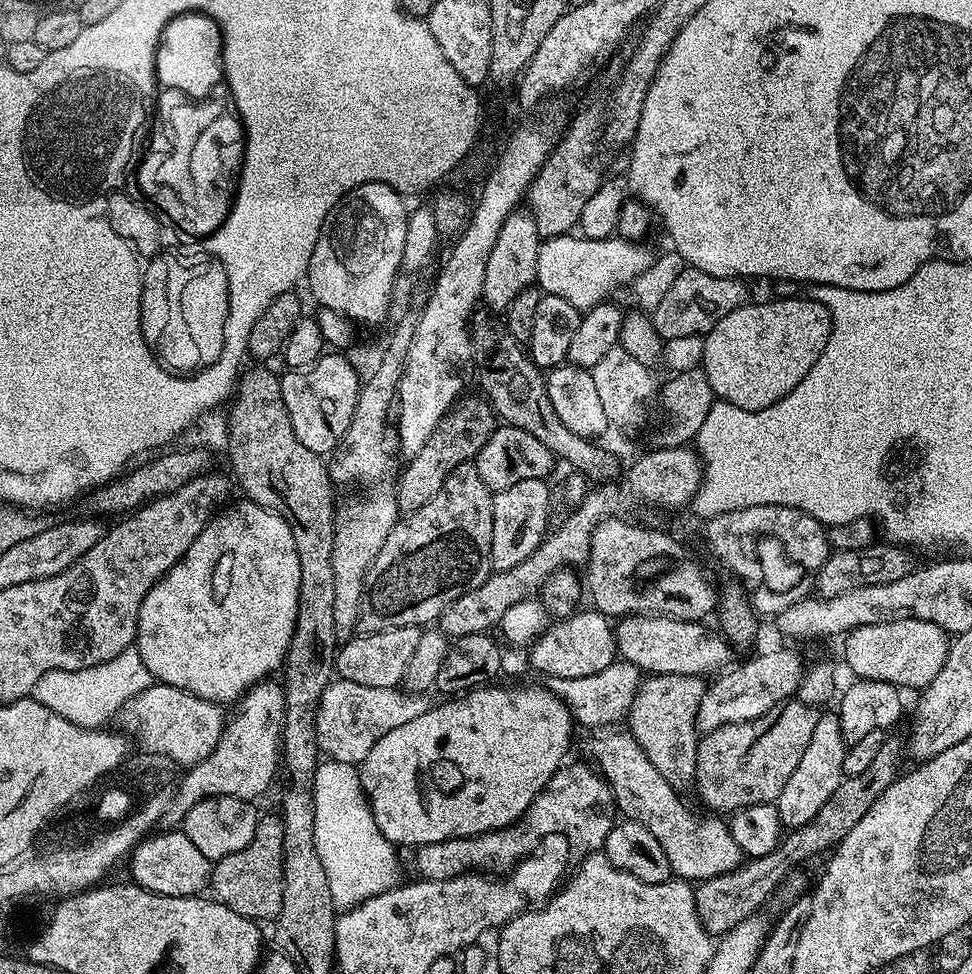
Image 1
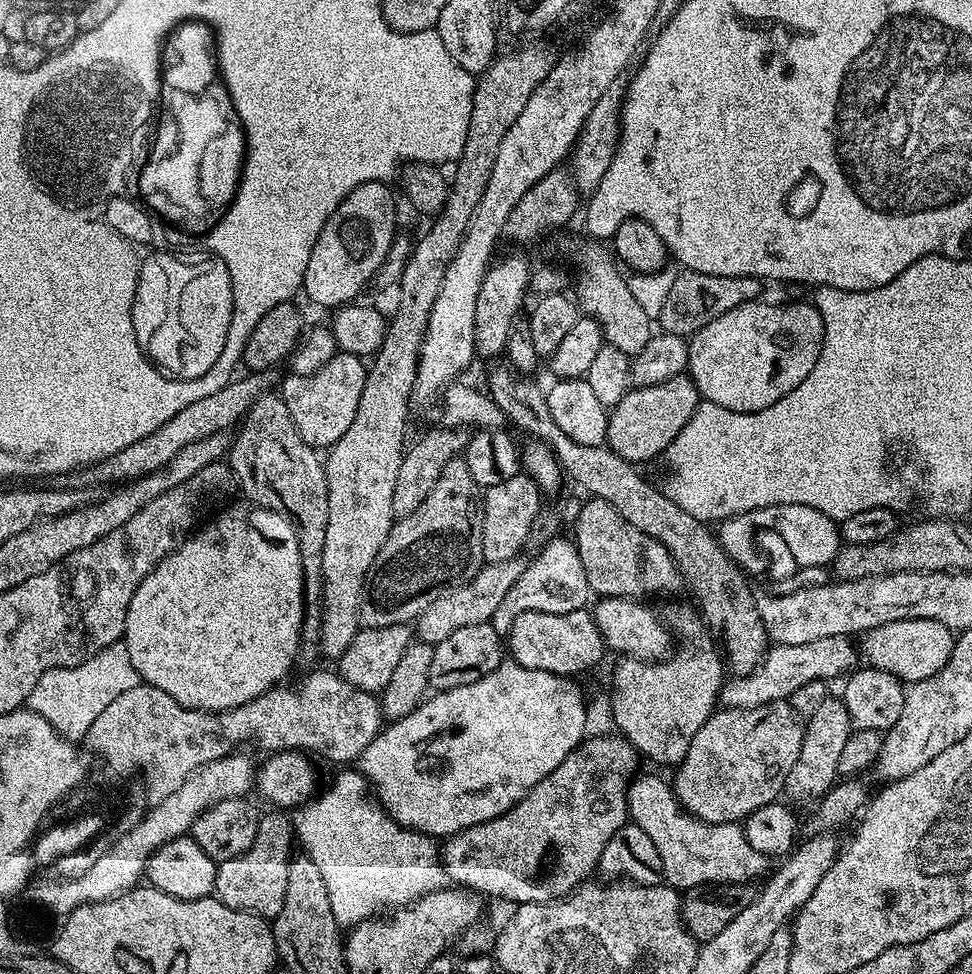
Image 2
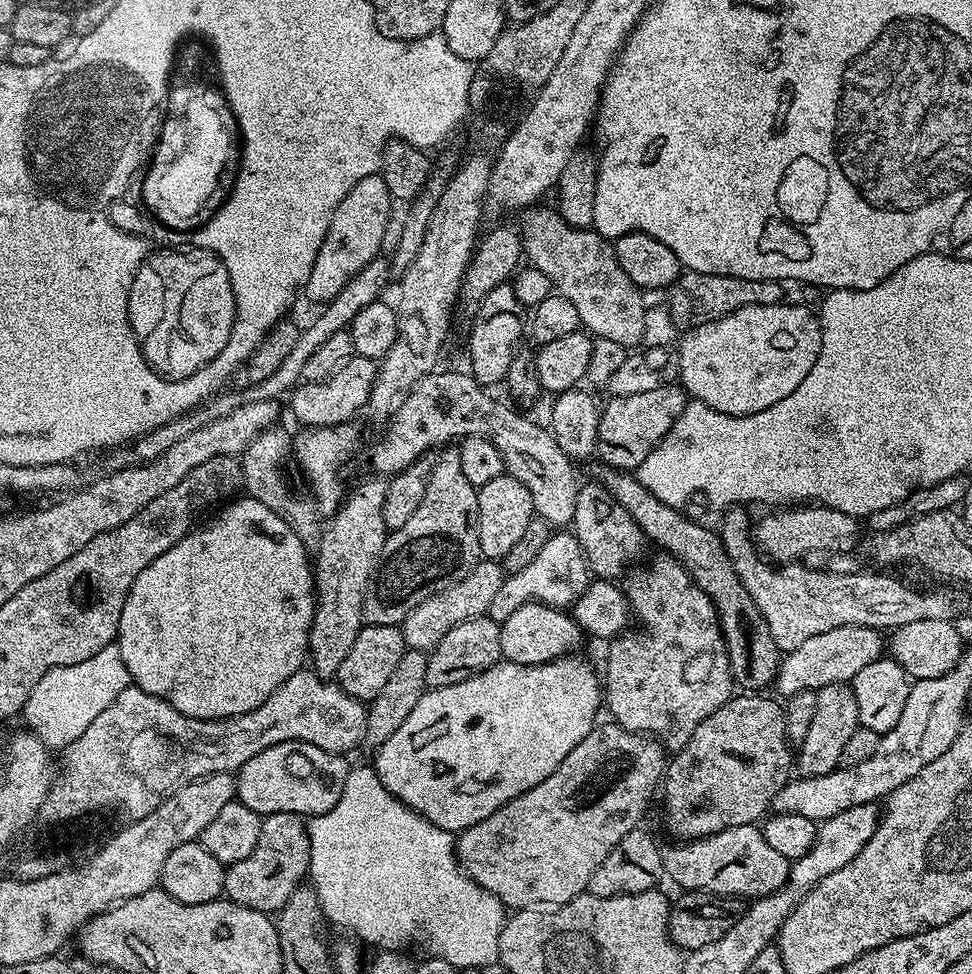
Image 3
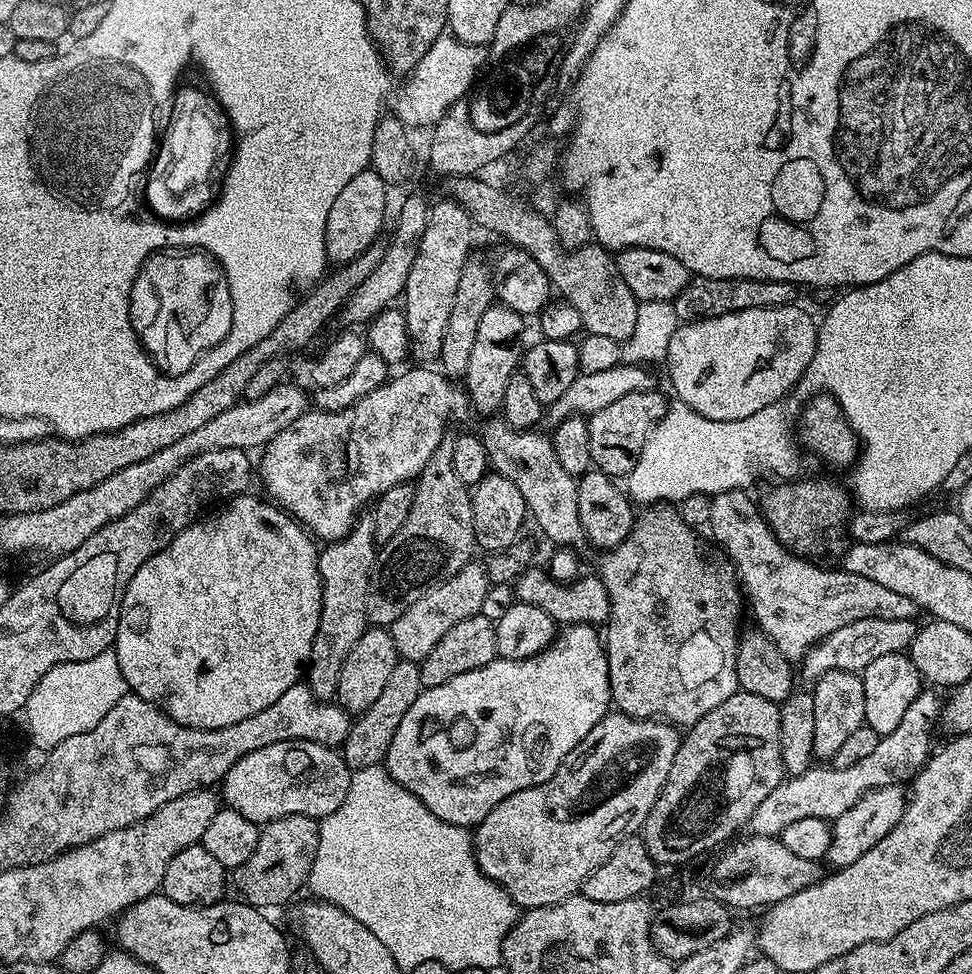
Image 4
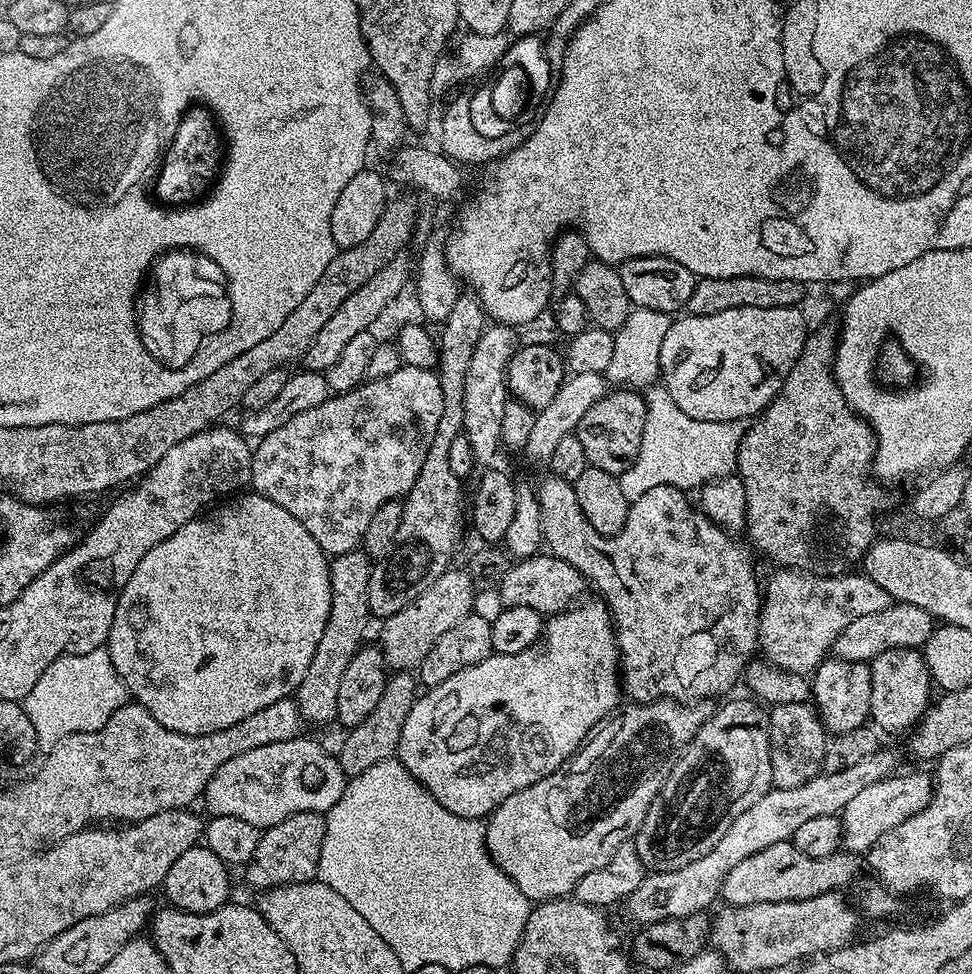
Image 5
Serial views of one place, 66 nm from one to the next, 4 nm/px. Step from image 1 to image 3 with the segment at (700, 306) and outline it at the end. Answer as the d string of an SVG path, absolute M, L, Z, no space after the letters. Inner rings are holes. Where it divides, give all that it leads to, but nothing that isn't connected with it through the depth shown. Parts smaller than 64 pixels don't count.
M684 270L667 293L666 307L677 329L687 330L718 318L726 318L726 314L734 314L734 310L742 310L746 306L779 304L785 299L780 288L783 287L774 280L734 278L726 274L698 274Z

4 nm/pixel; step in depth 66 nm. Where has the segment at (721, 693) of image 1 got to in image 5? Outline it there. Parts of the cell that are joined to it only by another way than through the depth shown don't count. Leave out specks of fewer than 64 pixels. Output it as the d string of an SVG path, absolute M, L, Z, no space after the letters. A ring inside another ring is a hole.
M893 602L886 610L878 610L875 614L862 614L862 618L850 622L842 634L832 644L831 655L837 660L862 662L868 664L878 654L886 654L886 650L895 648L923 649L924 643L932 636L934 617L919 606Z

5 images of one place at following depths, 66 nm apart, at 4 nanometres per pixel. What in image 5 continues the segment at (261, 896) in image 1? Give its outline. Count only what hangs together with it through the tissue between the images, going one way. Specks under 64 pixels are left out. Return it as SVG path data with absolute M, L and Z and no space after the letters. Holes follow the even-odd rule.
M319 812L296 813L260 833L258 850L246 865L248 880L259 890L283 884L301 884L317 879L318 858L322 854L322 838L326 834L325 817Z

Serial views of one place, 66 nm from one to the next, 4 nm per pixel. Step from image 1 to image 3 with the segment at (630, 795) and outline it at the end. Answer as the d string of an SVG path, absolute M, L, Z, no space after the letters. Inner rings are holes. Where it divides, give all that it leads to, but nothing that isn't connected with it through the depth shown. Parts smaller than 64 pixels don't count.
M756 824L734 826L701 840L675 843L663 849L664 875L680 890L712 892L715 896L733 898L759 898L774 894L788 881L790 861L771 848Z

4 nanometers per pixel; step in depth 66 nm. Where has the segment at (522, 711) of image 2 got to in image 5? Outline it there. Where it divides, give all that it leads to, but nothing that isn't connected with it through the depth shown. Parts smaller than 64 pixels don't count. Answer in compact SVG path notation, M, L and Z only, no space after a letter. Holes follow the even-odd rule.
M585 599L565 612L557 612L556 615L547 617L544 628L540 631L539 638L530 647L522 650L522 654L495 654L487 656L478 666L466 666L466 670L458 670L458 674L446 678L442 686L434 686L427 689L416 701L402 726L402 738L398 749L398 759L404 763L406 770L414 774L414 778L450 814L458 814L462 818L479 820L491 816L492 811L501 804L510 794L518 790L526 790L526 786L534 786L534 782L542 782L546 774L558 770L592 734L592 729L616 711L622 700L622 669L620 667L620 649L616 646L616 629L612 627L612 613L603 599Z

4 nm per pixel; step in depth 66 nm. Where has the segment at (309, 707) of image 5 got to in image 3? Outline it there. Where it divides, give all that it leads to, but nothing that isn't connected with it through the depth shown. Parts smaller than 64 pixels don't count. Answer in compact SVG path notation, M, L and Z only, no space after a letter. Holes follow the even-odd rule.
M376 479L380 480L364 480L354 485L352 492L350 488L336 515L321 531L320 546L314 552L316 613L308 635L308 651L311 671L322 678L335 677L338 666L350 654L350 646L354 646L354 638L358 638L364 624L364 592L390 531L382 518L388 480Z

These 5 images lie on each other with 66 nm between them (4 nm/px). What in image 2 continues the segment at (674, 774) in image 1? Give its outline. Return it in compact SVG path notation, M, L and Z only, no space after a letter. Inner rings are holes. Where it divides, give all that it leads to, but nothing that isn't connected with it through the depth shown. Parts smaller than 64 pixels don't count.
M672 604L668 608L666 623L678 641L678 647L670 658L655 662L624 658L612 676L612 720L620 727L617 728L619 735L629 740L641 757L649 756L656 764L678 766L684 761L694 734L698 734L698 730L702 730L713 712L717 711L720 689L726 683L725 661L717 649L717 653L712 649L713 637L699 611L689 604Z

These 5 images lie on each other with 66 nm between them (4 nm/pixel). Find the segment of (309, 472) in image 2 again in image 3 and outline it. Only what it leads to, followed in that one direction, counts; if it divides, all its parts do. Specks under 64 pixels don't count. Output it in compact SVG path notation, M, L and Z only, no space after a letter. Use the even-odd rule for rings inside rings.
M273 426L262 434L258 434L258 438L254 438L254 442L250 442L250 446L243 452L240 460L244 471L243 487L246 492L248 488L247 495L251 499L262 502L267 508L274 510L274 514L278 514L278 518L285 520L290 526L290 530L294 530L294 534L298 534L298 538L304 543L305 548L315 550L320 546L322 531L320 509L316 507L316 501L307 495L299 496L288 485L288 480L284 477L284 463L290 460L293 452L294 436L291 431L283 432L280 426Z

